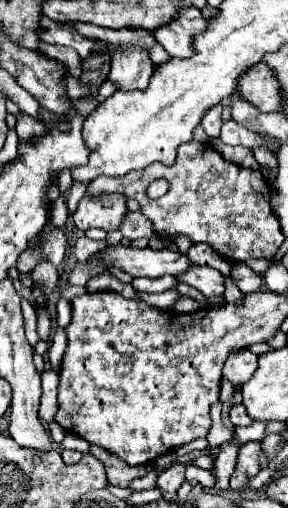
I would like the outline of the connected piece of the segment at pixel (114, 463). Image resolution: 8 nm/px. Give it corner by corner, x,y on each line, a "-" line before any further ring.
91,447
91,451
97,459
101,459
101,463
105,465
105,471
107,471
107,477
109,477
109,483
111,485
117,485
117,487
129,487
129,483
137,477
143,477
145,471
151,471
151,465
145,465
145,467
129,467
123,459
119,459
117,455
111,455
109,451
103,451
101,447

